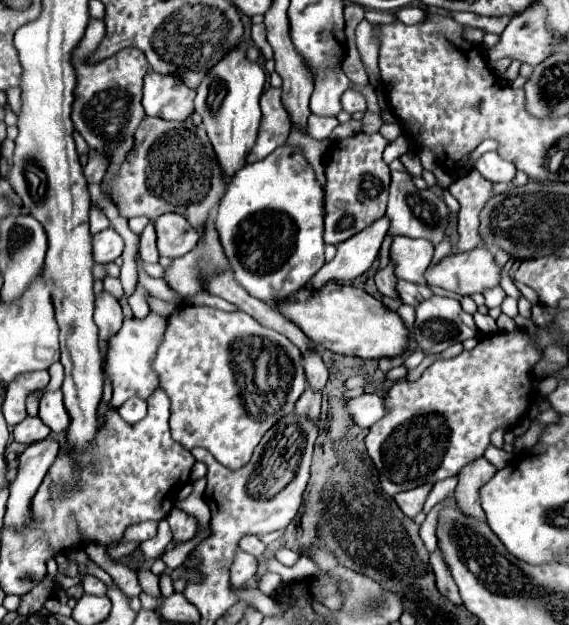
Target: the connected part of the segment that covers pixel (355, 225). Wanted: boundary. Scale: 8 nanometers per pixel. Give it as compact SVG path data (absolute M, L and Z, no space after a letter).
M357 134L335 142L325 164L325 244L337 246L339 242L355 236L387 210L389 192L389 166L383 162L387 140L377 134Z

